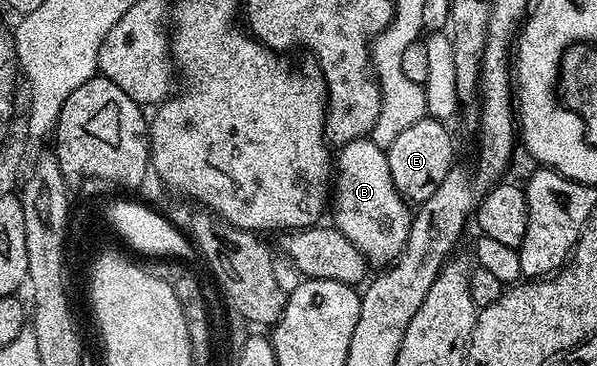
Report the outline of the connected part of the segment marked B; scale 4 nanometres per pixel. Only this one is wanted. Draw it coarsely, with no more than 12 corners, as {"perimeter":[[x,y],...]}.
{"perimeter":[[369,137],[337,150],[333,228],[398,260],[412,209]]}

